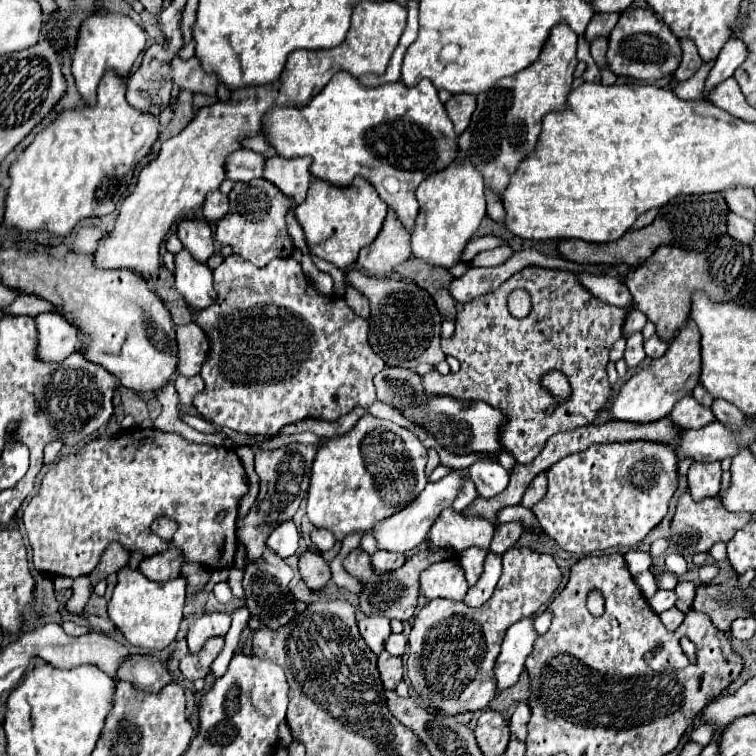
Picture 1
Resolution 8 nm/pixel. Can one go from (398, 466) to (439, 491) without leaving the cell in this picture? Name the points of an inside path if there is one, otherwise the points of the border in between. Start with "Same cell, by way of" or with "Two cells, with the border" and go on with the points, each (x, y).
Two cells, with the border (370, 532), (376, 523), (389, 519), (389, 516), (394, 516), (405, 506), (408, 506), (421, 494), (422, 489), (425, 489), (428, 481)

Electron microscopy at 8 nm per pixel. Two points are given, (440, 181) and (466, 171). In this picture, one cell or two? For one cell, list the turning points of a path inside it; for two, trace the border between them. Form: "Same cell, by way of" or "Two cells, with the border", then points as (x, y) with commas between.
Same cell, by way of (440, 180)

